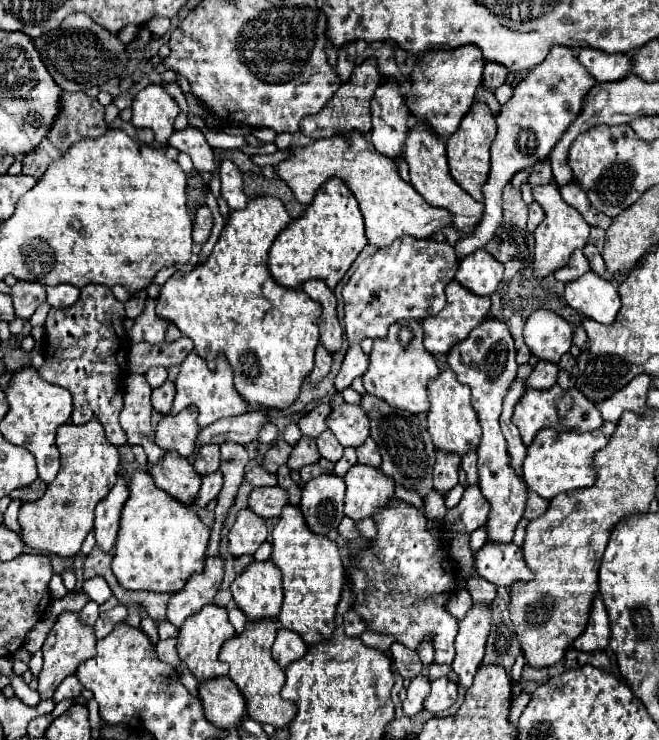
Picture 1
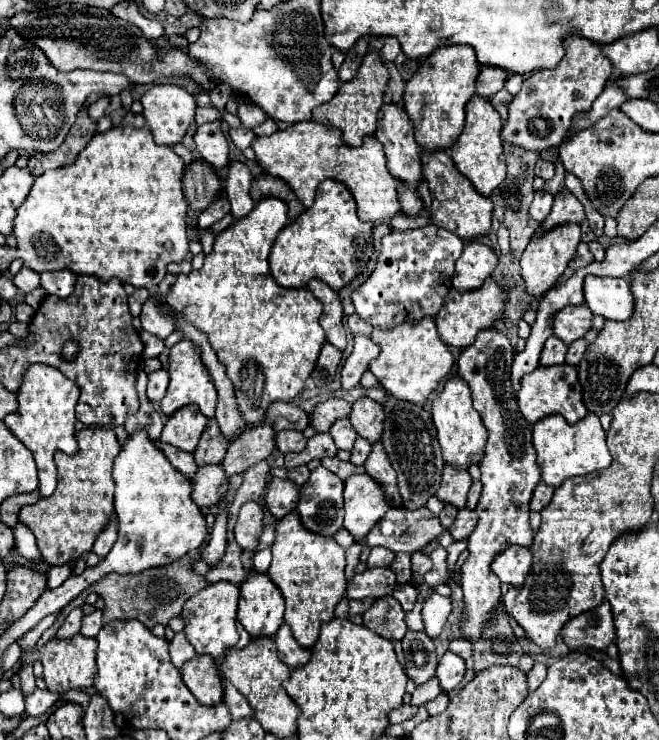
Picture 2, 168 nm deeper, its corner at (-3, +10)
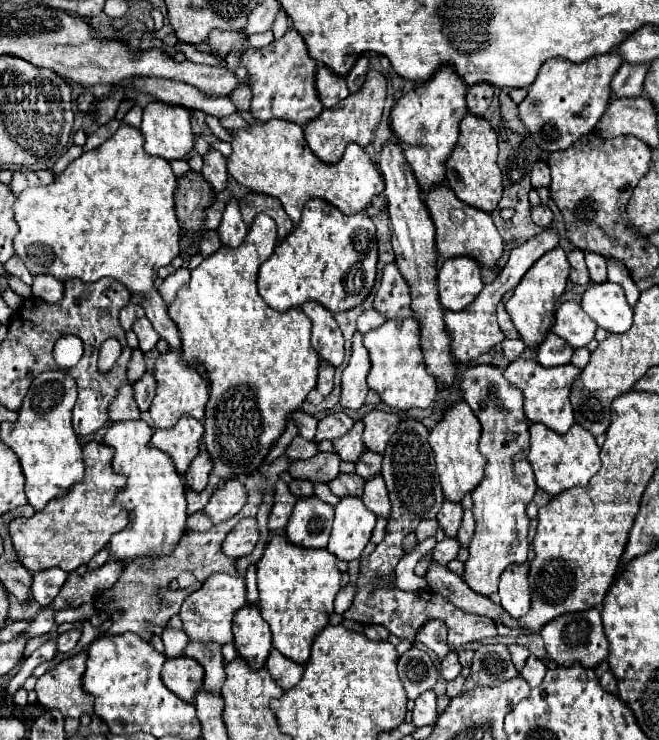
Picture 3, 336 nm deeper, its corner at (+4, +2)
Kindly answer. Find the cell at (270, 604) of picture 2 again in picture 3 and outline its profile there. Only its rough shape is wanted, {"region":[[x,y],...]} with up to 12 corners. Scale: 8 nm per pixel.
{"region":[[257,605],[235,613],[237,655],[265,665],[271,631]]}

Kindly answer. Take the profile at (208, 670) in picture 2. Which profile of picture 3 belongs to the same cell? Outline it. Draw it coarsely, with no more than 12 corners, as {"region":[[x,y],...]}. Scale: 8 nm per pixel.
{"region":[[191,657],[167,659],[163,683],[185,703],[203,689],[203,667]]}

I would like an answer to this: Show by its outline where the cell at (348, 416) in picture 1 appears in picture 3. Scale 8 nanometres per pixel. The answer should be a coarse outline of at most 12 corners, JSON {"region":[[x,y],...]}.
{"region":[[373,409],[363,417],[365,447],[383,453],[399,425],[395,413]]}

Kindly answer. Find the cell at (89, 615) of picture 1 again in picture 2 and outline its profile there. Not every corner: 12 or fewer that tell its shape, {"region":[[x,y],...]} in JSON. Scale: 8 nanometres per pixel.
{"region":[[72,609],[56,639],[74,637],[82,625],[82,609]]}

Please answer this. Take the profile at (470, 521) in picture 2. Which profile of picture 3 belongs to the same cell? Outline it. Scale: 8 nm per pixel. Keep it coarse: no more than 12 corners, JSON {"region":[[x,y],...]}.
{"region":[[447,537],[435,545],[435,561],[449,563],[461,545],[457,537]]}

